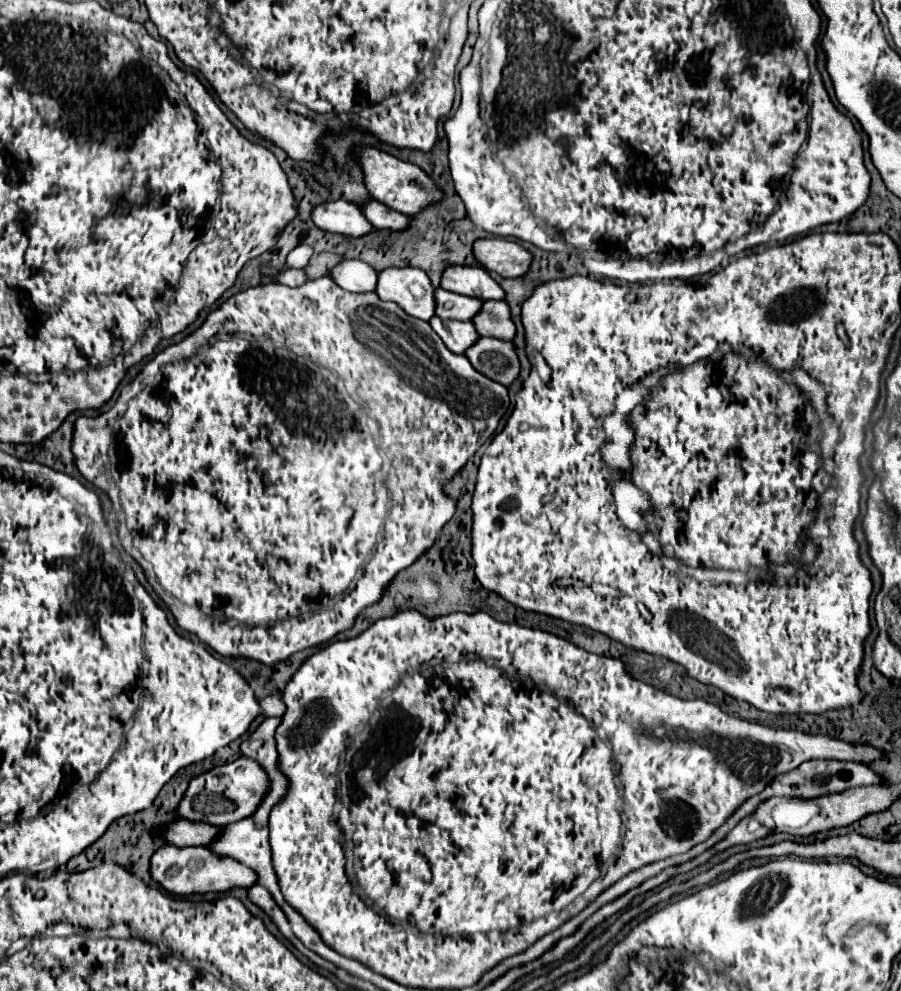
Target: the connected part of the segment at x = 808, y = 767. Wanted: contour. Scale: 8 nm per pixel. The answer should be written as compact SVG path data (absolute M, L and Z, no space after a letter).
M807 760L803 762L795 772L803 774L803 776L811 776L809 782L805 784L799 784L799 786L787 786L783 784L781 780L775 780L771 782L761 794L753 796L751 800L745 800L737 812L709 838L709 840L723 840L723 836L727 836L727 832L731 832L731 828L735 828L735 824L739 824L739 820L743 820L743 816L755 812L755 808L759 806L759 802L767 800L767 798L773 798L773 796L789 796L789 798L817 798L817 796L823 796L823 794L835 794L835 792L843 792L847 788L859 788L859 786L869 786L869 784L879 784L879 776L865 764L859 764L859 762L839 762L839 760Z

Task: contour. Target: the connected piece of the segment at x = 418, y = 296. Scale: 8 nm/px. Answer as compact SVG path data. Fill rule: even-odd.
M389 266L377 274L375 292L381 300L397 302L407 314L429 320L435 314L433 286L419 268Z

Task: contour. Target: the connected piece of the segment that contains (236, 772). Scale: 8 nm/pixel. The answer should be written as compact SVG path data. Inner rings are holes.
M241 756L231 764L217 766L215 774L205 772L195 776L187 786L183 800L179 802L179 816L191 822L225 826L251 816L267 792L269 792L269 778L263 772L263 768L255 760Z

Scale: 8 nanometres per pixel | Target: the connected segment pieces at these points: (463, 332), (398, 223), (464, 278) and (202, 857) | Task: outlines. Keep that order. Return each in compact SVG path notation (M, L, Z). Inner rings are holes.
M433 316L429 320L429 326L435 330L435 334L445 342L445 346L455 352L463 354L477 338L479 334L475 332L471 322L457 322L457 320L441 320Z
M369 200L365 204L359 206L359 210L367 216L367 220L375 226L375 228L389 228L389 230L403 230L409 222L409 218L405 214L399 214L387 206L383 206L377 200Z
M451 264L443 270L439 286L443 290L473 296L479 300L503 300L503 290L481 266Z
M165 844L151 856L151 878L159 882L167 892L173 894L207 894L207 892L225 892L229 888L251 888L255 884L255 872L251 868L239 864L233 858L221 858L209 852L203 846L197 848L179 848Z

